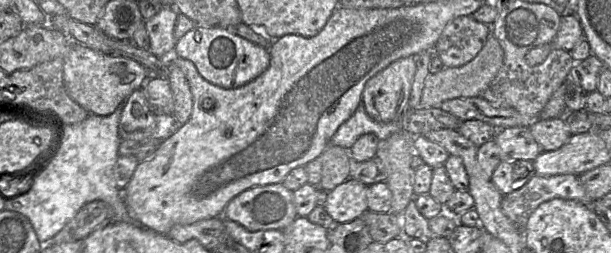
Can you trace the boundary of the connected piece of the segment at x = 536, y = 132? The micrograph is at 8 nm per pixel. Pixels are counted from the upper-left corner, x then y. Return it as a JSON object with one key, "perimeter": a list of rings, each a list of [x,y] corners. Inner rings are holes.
{"perimeter":[[[564,118],[536,119],[529,130],[541,151],[554,151],[562,147],[572,136]]]}

